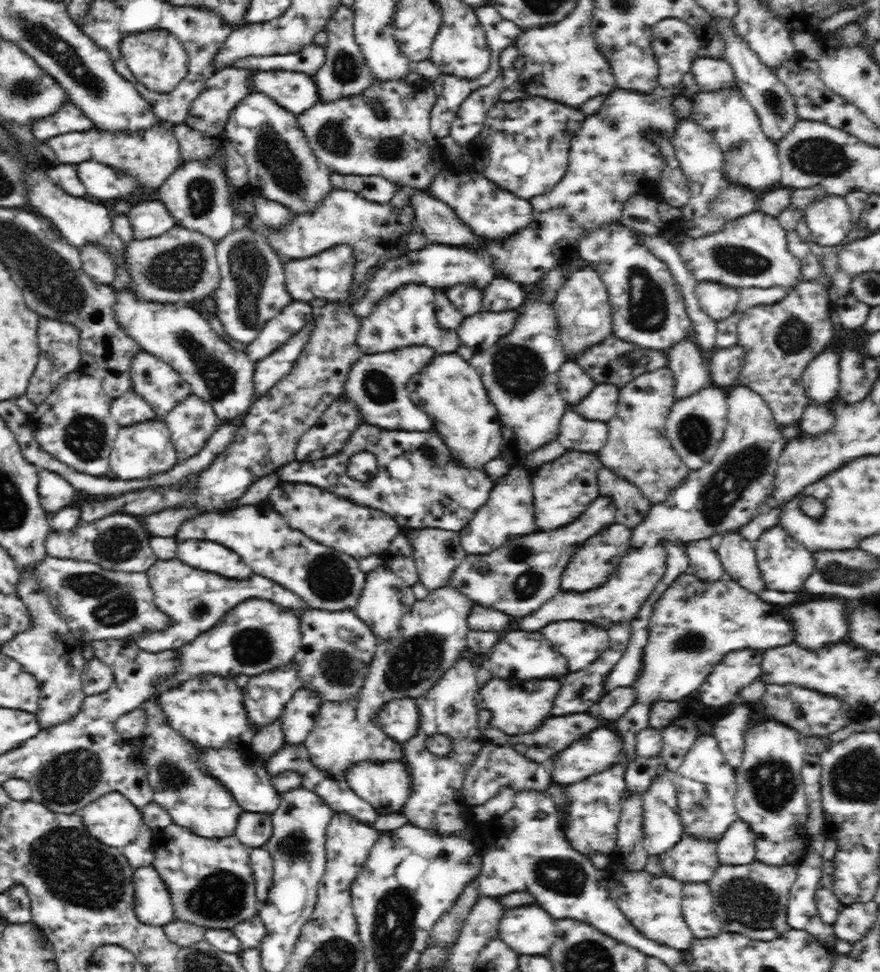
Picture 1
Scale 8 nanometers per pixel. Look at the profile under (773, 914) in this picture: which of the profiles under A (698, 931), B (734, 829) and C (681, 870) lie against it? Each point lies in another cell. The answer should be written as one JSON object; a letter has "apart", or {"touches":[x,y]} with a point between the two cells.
{"A":{"touches":[713,906]},"B":{"touches":[738,864]},"C":{"touches":[713,872]}}

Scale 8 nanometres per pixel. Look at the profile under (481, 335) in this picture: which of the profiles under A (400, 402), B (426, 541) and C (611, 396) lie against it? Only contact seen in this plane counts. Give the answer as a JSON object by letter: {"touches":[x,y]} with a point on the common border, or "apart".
{"A":"apart","B":"apart","C":"apart"}

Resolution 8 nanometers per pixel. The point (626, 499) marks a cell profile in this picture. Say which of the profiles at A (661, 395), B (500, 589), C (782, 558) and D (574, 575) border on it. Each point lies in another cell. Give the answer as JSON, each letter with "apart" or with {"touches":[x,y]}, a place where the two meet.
{"A":{"touches":[629,482]},"B":{"touches":[612,502]},"C":"apart","D":{"touches":[624,525]}}

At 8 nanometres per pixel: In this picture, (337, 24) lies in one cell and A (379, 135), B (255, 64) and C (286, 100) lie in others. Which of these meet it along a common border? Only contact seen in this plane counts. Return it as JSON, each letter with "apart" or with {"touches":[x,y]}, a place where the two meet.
{"A":{"touches":[350,95]},"B":{"touches":[323,62]},"C":{"touches":[317,89]}}

